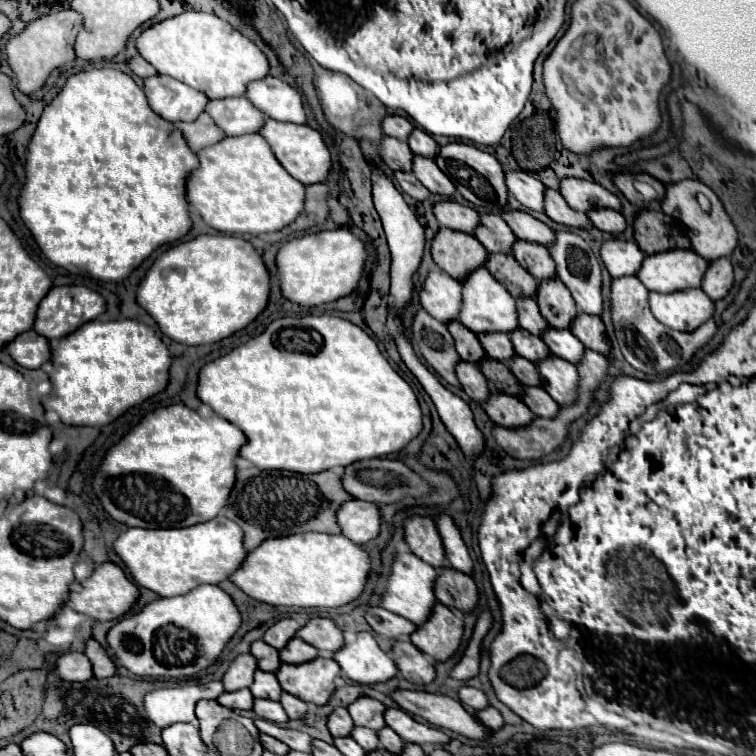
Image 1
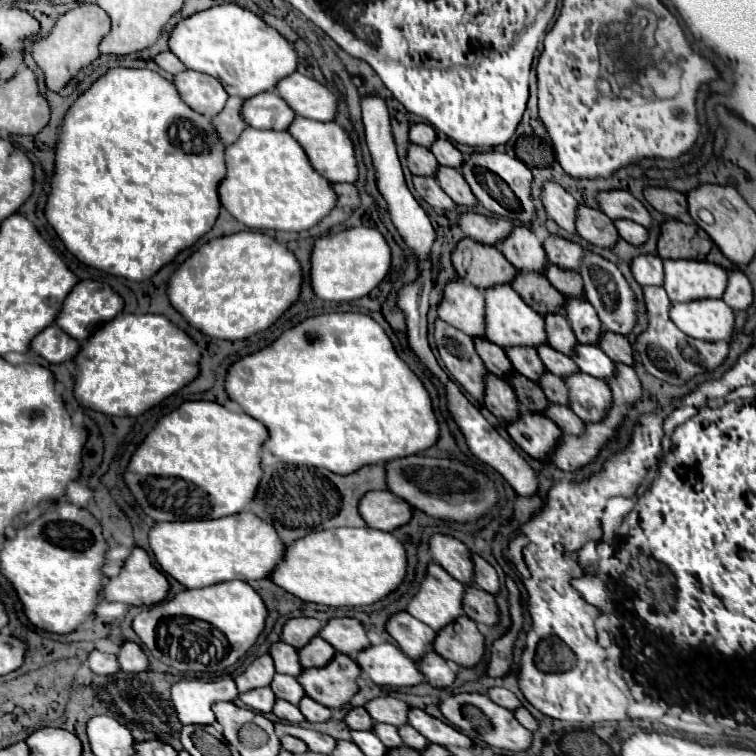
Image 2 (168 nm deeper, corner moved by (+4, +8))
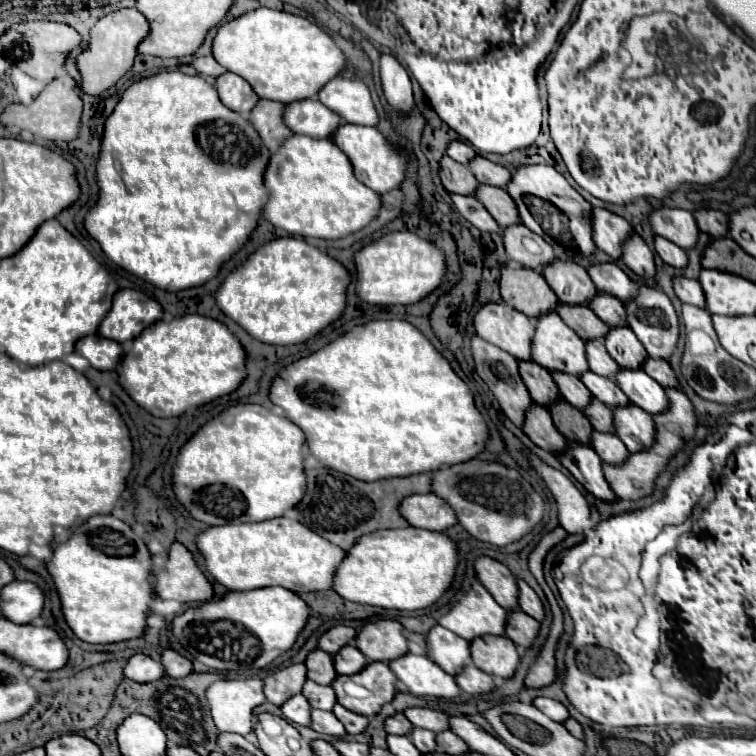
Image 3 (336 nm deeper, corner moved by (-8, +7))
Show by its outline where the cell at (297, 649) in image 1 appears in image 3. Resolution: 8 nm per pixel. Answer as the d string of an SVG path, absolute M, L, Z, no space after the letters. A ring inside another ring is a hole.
M352 644L342 646L342 650L336 652L336 654L332 654L332 658L334 658L334 666L336 666L338 674L356 674L368 662L364 658L364 654L356 646L352 646Z

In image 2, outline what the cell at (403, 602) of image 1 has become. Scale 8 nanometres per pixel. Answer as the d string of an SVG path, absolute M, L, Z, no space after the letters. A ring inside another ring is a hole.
M432 563L422 589L416 593L416 599L408 603L408 613L440 631L464 615L464 593L466 589L460 581L452 579L450 573L438 563Z

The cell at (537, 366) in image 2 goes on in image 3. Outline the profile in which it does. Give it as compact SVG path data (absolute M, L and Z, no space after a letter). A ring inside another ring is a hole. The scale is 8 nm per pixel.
M556 370L550 374L552 374L552 378L566 402L570 402L576 408L584 408L590 402L592 394L588 388L584 388L584 384L578 378L572 378L570 374L556 374Z

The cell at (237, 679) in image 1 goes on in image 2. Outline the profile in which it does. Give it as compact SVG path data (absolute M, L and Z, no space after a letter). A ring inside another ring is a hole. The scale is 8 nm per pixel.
M262 655L244 673L240 673L236 677L236 685L238 685L240 693L246 693L246 691L252 691L258 687L268 687L272 683L274 675L276 675L276 669L274 669L272 657Z

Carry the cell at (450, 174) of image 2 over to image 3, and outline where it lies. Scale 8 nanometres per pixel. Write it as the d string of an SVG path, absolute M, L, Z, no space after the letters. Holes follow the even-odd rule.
M480 184L480 190L476 190L474 198L486 206L486 210L492 214L492 218L500 226L510 226L510 224L520 222L516 206L504 188Z

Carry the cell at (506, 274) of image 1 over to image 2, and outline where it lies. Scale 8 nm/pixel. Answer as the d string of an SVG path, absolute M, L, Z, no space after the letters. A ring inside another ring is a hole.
M520 273L520 277L516 277L516 285L512 285L512 287L524 299L524 303L530 305L540 315L560 313L566 305L564 295L560 291L556 291L544 275Z

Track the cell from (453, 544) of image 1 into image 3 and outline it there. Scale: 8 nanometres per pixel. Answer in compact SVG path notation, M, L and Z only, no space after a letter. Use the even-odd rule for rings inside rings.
M516 578L516 586L518 586L518 606L520 606L526 614L530 614L532 618L542 620L544 608L542 608L540 598L536 596L536 592L534 592L524 580L520 580L520 578Z

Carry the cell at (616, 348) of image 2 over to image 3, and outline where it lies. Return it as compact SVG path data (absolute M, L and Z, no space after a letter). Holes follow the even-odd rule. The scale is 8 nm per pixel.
M648 356L648 358L642 362L642 370L644 370L650 378L654 378L658 384L662 384L662 386L680 388L680 386L678 386L678 380L676 380L676 376L674 376L674 372L672 372L672 368L670 368L668 362L662 360L662 358L652 358L652 356Z

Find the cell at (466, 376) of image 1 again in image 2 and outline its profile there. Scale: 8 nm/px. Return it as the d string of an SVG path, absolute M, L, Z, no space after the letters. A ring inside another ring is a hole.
M496 375L486 377L486 409L500 421L500 423L512 423L516 417L520 417L520 407L516 393L512 385L504 379L498 379Z

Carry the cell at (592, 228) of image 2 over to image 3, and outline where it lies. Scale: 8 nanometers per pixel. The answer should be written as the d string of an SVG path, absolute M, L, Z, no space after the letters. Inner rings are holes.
M632 232L628 236L628 240L622 244L620 260L630 270L634 270L636 274L644 276L648 286L654 286L652 284L652 276L656 274L656 270L654 270L654 256L652 256L652 250L646 246L646 242L636 232Z

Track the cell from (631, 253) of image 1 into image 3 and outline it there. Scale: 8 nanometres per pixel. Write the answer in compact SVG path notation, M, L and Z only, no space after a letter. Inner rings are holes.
M674 276L672 286L674 286L676 296L682 302L688 302L688 304L704 308L704 294L702 294L702 288L700 288L698 280L690 280L686 276Z

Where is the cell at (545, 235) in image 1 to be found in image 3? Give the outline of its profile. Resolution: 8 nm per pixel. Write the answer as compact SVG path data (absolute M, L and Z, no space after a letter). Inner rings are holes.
M612 262L592 264L586 272L600 292L608 292L620 300L630 300L636 294L636 284Z

